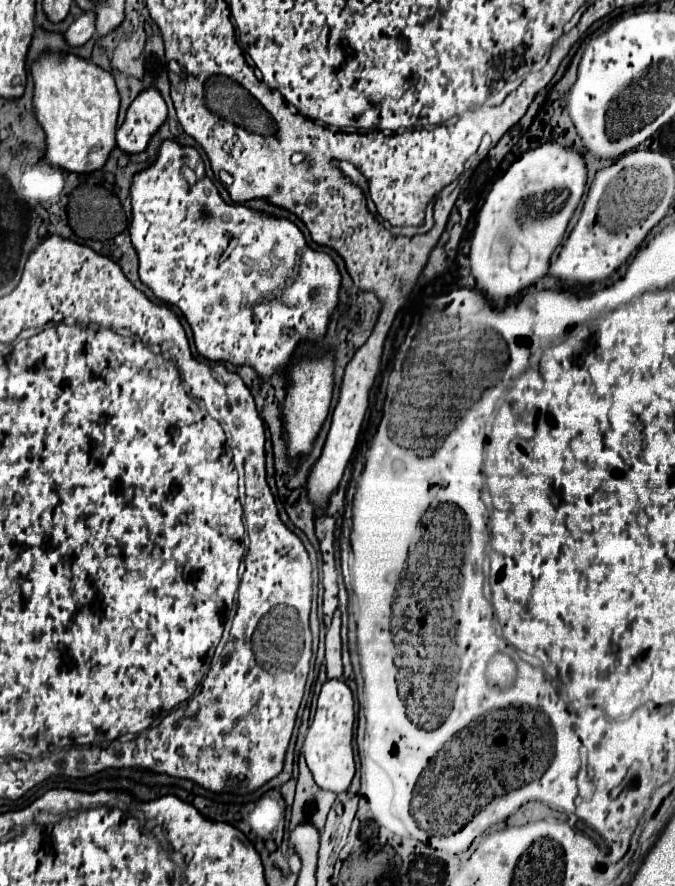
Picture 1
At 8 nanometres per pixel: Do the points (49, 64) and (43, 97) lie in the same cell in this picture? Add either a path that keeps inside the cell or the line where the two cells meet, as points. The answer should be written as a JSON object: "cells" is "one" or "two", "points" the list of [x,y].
{"cells":"one","points":[[45,81]]}

